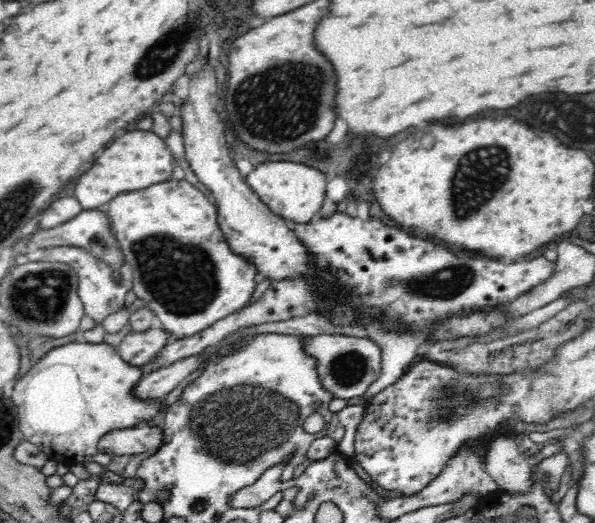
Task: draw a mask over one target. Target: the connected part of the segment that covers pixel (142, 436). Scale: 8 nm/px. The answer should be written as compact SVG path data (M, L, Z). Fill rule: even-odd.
M139 425L106 432L106 435L100 438L97 449L112 456L131 455L154 451L160 446L160 442L162 442L160 427Z

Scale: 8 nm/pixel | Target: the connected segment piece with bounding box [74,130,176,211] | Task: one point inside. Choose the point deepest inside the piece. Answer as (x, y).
(137, 160)

